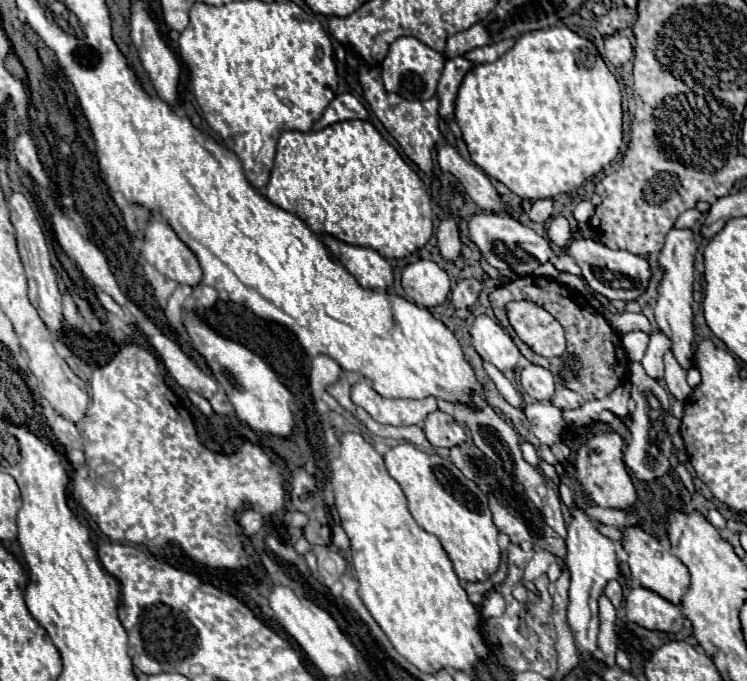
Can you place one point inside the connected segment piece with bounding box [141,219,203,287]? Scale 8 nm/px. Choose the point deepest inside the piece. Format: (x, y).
(162, 248)

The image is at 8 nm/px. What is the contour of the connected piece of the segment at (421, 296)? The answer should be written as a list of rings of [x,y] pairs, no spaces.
[[[415,261],[401,273],[401,285],[407,297],[419,307],[441,305],[449,295],[449,277],[435,261]]]

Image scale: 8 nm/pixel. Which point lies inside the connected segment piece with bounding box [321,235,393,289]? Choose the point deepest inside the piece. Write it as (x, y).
(367, 266)

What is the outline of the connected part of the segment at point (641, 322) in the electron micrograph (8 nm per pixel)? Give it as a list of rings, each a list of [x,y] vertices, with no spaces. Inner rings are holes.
[[[615,313],[613,327],[619,333],[637,331],[637,329],[639,331],[645,331],[645,333],[651,333],[651,323],[647,321],[647,317],[643,313]]]

